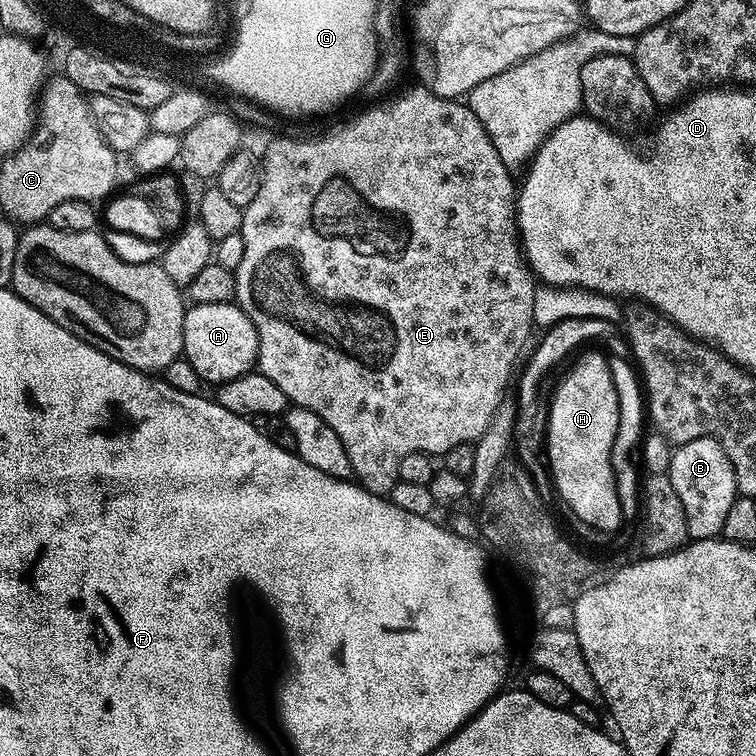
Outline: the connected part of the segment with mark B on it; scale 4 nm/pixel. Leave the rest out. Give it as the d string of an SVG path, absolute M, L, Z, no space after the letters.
M712 436L694 438L694 442L679 445L670 458L667 476L682 501L682 510L686 510L686 530L689 541L714 540L720 536L722 522L730 506L734 506L738 495L734 466L726 458L726 450Z

